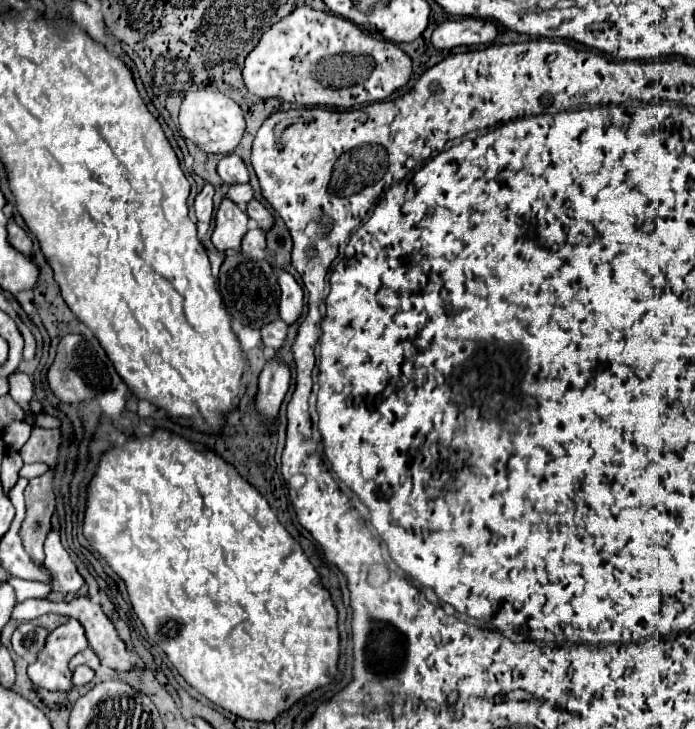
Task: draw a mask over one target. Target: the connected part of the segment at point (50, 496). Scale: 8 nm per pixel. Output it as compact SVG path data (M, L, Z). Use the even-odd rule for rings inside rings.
M46 472L40 478L28 482L24 490L26 498L26 518L20 528L20 538L24 550L30 554L36 566L44 562L44 540L50 532L50 516L54 514L54 490L52 490L52 472Z

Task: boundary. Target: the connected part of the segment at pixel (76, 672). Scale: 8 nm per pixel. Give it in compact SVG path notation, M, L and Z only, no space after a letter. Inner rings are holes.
M86 665L77 666L72 671L72 684L81 686L90 683L95 676L94 671Z

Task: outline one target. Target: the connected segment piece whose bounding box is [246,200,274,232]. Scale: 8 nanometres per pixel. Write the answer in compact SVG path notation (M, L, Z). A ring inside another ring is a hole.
M250 200L250 202L248 202L246 214L248 214L248 218L252 218L252 220L258 224L258 228L262 228L264 232L270 230L272 224L274 224L272 214L270 214L270 212L268 212L268 210L258 202L258 200Z

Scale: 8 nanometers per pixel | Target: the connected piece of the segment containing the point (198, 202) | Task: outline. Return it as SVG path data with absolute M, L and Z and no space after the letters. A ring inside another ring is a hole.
M204 184L204 188L200 190L200 194L194 200L194 210L198 220L202 222L210 222L212 220L212 196L214 196L214 186L212 184Z

